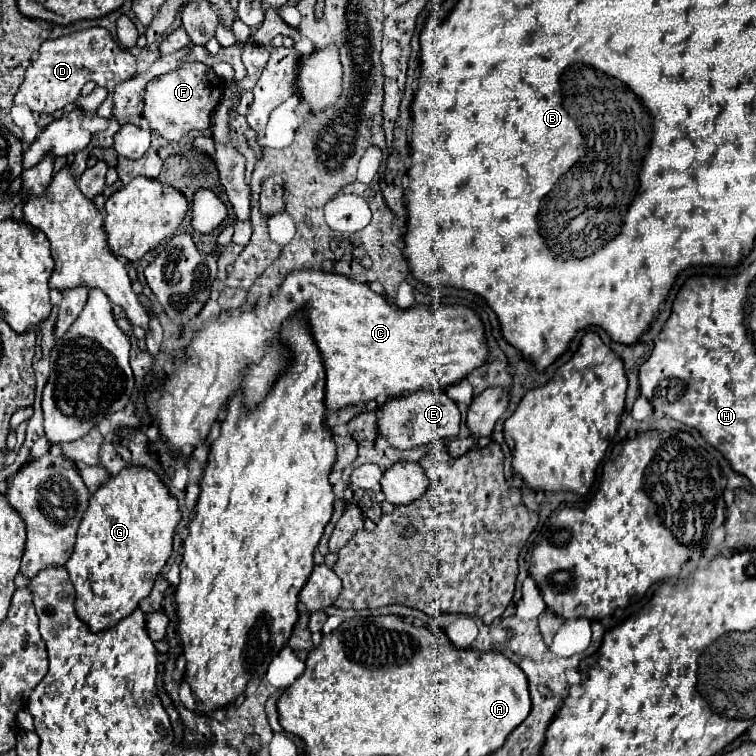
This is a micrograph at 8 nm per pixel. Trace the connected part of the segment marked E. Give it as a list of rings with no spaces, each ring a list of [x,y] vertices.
[[[421,390],[411,396],[393,398],[383,406],[379,434],[385,436],[393,448],[407,450],[439,438],[455,438],[459,434],[459,422],[459,408],[443,390]]]

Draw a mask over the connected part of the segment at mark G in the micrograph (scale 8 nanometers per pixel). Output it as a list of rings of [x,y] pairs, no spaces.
[[[127,466],[117,476],[107,478],[105,484],[89,498],[89,508],[77,530],[77,544],[67,560],[65,568],[75,586],[75,606],[83,622],[93,630],[105,630],[115,626],[121,618],[129,616],[139,600],[149,596],[153,590],[155,578],[171,556],[171,544],[175,528],[181,520],[181,510],[177,498],[169,494],[169,488],[163,480],[145,466]]]

